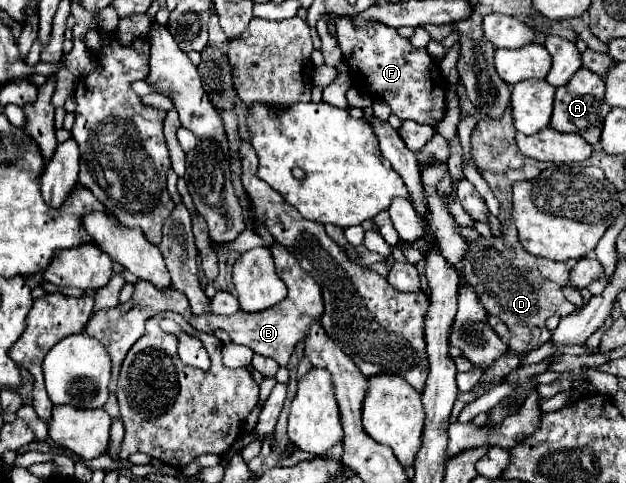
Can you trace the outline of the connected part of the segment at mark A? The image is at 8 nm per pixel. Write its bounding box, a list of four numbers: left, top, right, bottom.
[550,68,610,144]

